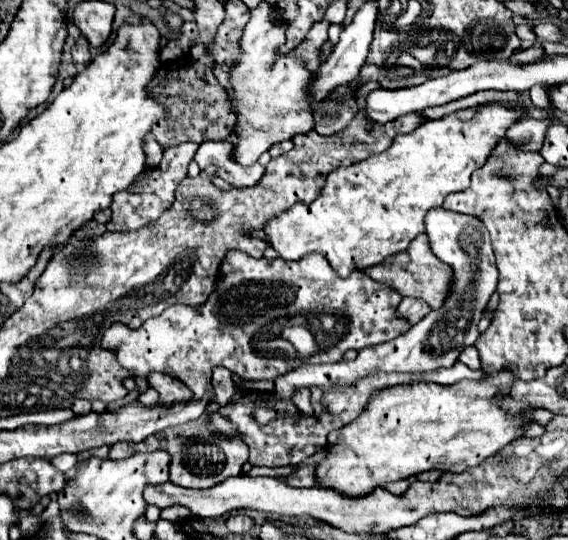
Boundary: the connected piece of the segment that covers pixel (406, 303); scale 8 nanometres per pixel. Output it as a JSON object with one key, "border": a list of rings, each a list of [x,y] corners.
{"border":[[[403,297],[401,305],[399,305],[399,309],[397,309],[399,317],[409,319],[411,325],[417,323],[417,321],[419,321],[423,315],[427,315],[429,311],[431,311],[431,307],[429,307],[425,301],[421,301],[421,299],[409,299],[409,297]]]}

